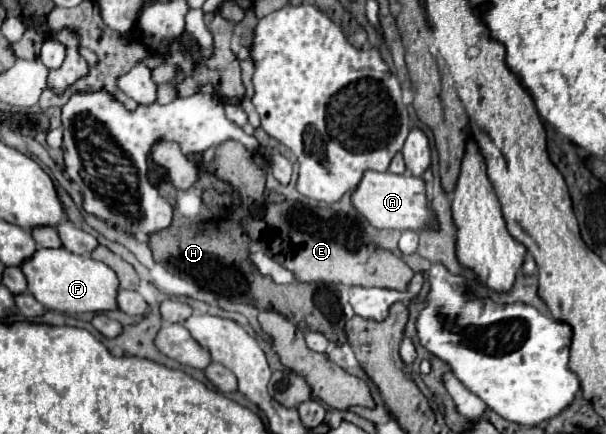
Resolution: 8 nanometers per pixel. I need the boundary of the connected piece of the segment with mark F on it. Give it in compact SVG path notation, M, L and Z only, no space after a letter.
M37 249L37 253L23 263L23 273L29 283L29 293L47 309L59 313L103 313L115 311L119 279L111 267L87 255L75 255L67 249Z

